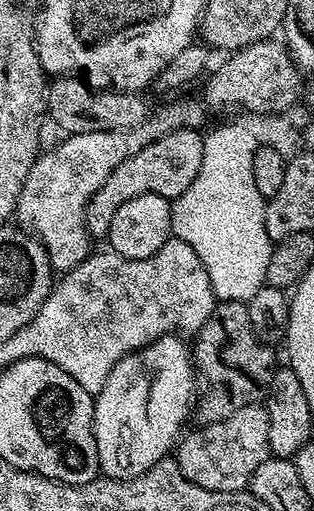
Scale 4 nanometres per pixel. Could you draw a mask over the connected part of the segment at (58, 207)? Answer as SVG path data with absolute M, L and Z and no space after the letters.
M201 101L198 102L170 102L167 106L162 106L153 111L149 118L144 120L144 124L136 124L136 128L116 128L115 130L105 130L104 132L80 132L79 134L71 134L63 137L63 142L59 144L55 150L39 153L38 159L32 164L32 172L28 172L28 180L24 180L24 188L18 197L18 205L16 207L16 222L23 230L34 235L39 242L45 246L48 256L50 257L50 269L55 272L65 272L79 266L84 259L89 258L92 253L92 239L88 228L86 227L86 205L88 200L92 200L92 196L96 196L96 192L100 188L100 184L104 184L104 180L108 180L108 176L112 176L112 172L116 168L120 168L120 164L124 164L124 160L128 160L128 156L136 156L136 152L140 152L140 148L148 148L148 144L152 144L156 140L160 140L160 136L164 136L173 130L189 130L191 128L202 128L206 122L206 114L208 110Z

